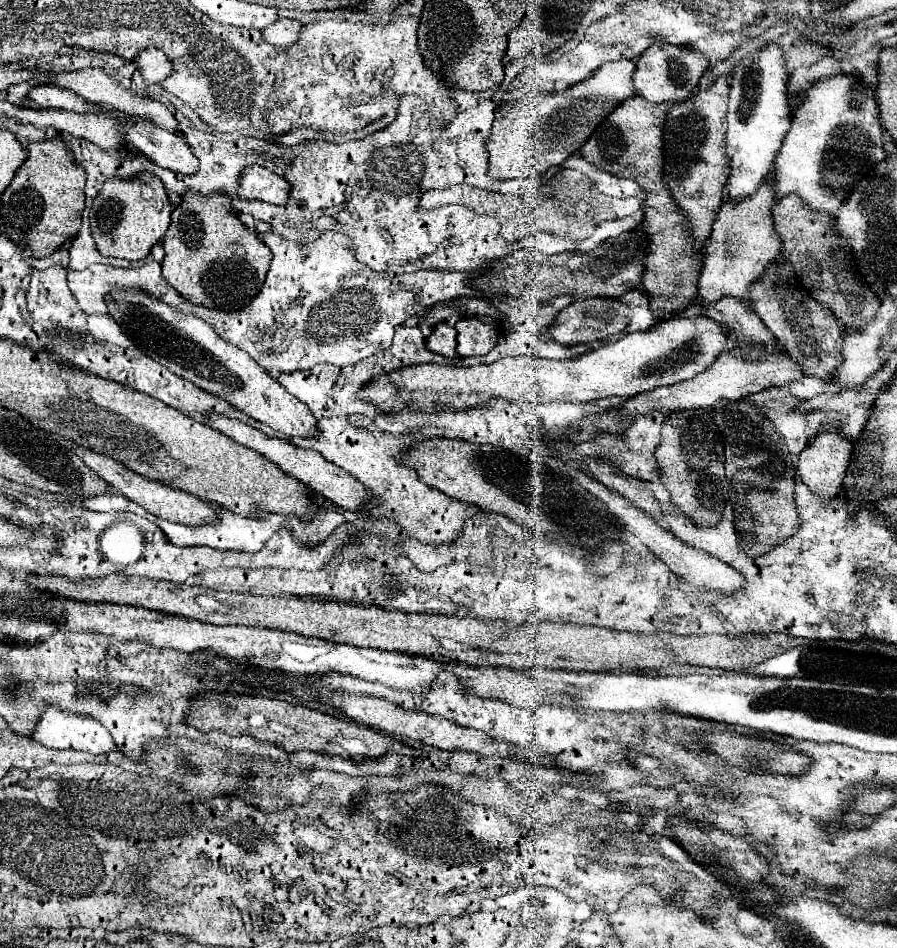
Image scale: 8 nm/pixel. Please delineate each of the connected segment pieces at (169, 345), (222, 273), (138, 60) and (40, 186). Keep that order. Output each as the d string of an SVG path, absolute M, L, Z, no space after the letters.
M131 291L115 293L115 301L111 301L111 315L139 345L141 351L145 351L157 363L165 365L171 373L195 383L207 393L229 401L245 415L269 425L287 437L315 437L317 421L307 405L303 405L263 369L259 369L259 365L255 365L247 353L227 345L205 321L193 315L181 315L169 305L163 305L163 301L147 297L147 293Z
M187 195L173 211L171 227L163 239L163 277L185 301L197 307L243 309L259 293L269 271L271 251L255 231L241 225L229 203L231 197Z
M145 49L135 57L135 65L147 83L161 83L171 75L171 61L159 49Z
M57 137L47 143L31 143L29 157L3 193L3 233L13 243L31 249L33 257L43 259L77 237L85 203L85 171L71 161L67 145Z

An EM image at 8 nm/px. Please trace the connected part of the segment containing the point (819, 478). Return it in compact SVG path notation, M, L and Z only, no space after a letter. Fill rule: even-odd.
M821 431L815 441L811 441L799 455L799 477L801 481L809 487L811 493L819 495L823 501L829 501L833 497L839 495L841 491L841 483L843 483L843 477L845 477L845 471L847 471L847 465L851 461L851 449L853 445L839 437L839 433L833 433L833 431Z

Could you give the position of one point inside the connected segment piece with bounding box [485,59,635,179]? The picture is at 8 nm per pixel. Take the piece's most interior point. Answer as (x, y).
(539, 131)

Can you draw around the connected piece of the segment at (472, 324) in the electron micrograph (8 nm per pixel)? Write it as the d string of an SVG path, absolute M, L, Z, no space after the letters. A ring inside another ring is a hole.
M465 317L457 321L457 355L487 355L499 341L499 325L491 319Z

